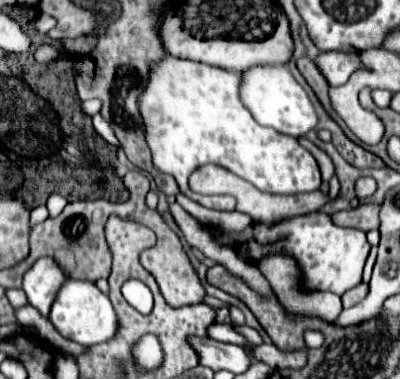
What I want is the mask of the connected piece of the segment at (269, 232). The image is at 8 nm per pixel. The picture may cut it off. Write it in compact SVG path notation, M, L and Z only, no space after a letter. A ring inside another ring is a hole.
M324 212L292 216L276 224L254 222L254 238L248 238L248 242L234 242L238 238L222 228L210 228L210 234L216 242L234 248L252 264L258 264L270 254L286 254L298 262L302 290L336 292L338 296L362 282L362 266L366 262L366 254L370 252L370 244L366 242L366 234L362 230L336 226Z

